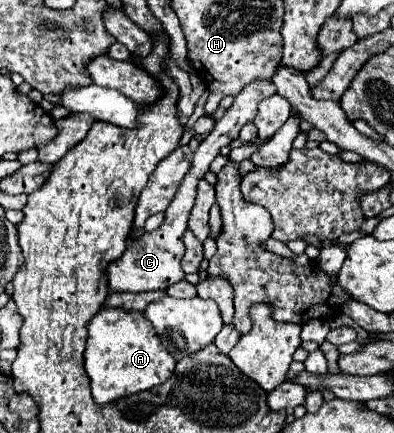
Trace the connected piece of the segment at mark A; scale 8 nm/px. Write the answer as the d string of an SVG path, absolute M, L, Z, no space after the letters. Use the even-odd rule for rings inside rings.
M103 306L87 326L87 344L85 344L85 372L91 382L91 396L97 404L115 402L121 396L137 394L149 390L161 382L167 382L173 376L175 360L161 344L153 324L145 318L143 312L123 310Z

